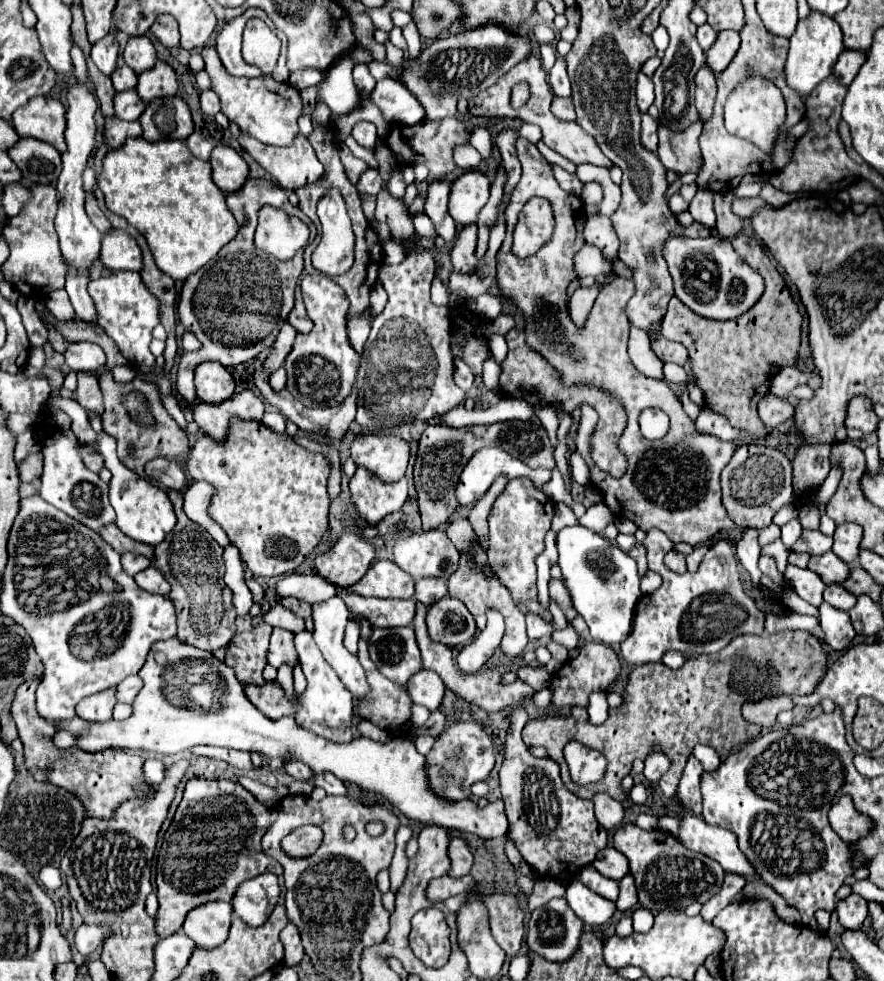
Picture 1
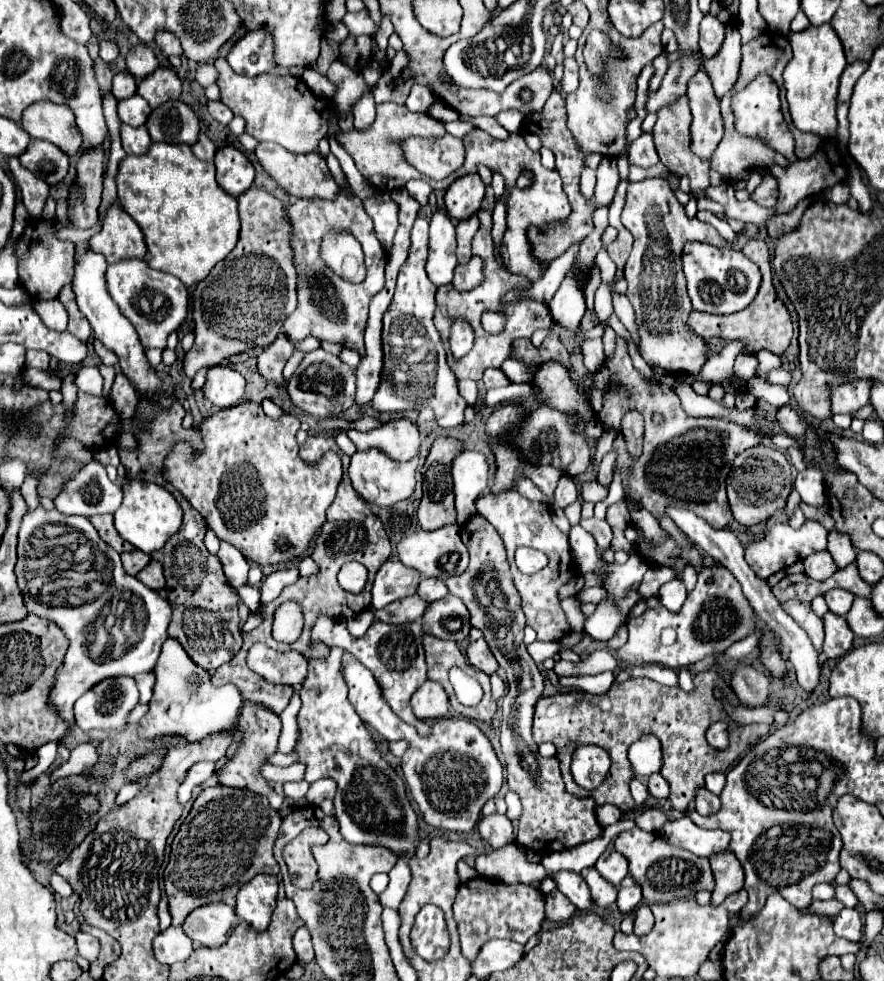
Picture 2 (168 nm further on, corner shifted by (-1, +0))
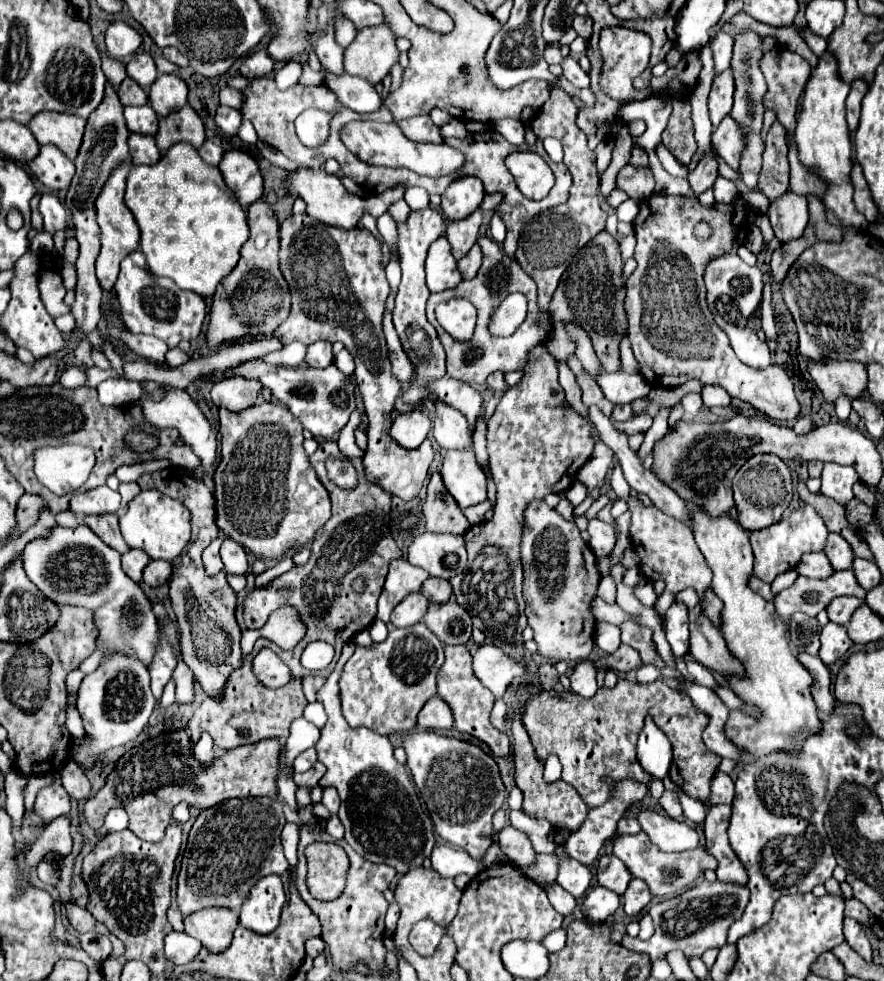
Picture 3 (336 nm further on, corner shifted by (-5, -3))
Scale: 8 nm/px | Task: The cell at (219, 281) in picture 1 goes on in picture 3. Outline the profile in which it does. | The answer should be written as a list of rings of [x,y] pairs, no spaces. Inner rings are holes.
[[[256,201],[248,207],[250,239],[242,247],[238,265],[218,285],[212,307],[210,327],[206,331],[206,343],[216,349],[228,341],[242,337],[272,337],[290,315],[290,289],[280,271],[280,245],[278,245],[278,217],[266,201]]]

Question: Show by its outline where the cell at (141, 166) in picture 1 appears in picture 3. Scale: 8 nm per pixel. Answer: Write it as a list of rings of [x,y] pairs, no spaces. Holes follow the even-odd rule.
[[[188,143],[172,145],[156,165],[132,165],[126,185],[126,205],[140,227],[140,249],[148,255],[150,271],[158,277],[170,277],[180,289],[194,291],[202,297],[210,297],[222,277],[234,269],[240,259],[240,247],[248,239],[246,211],[224,185],[218,167],[204,163]]]

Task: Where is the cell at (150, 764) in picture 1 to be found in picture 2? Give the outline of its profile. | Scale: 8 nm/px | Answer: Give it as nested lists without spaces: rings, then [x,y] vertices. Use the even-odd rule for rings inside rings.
[[[124,784],[124,786],[120,788],[118,796],[116,796],[116,806],[126,804],[126,802],[128,802],[132,796],[136,796],[140,790],[142,790],[142,786],[138,786],[138,784]]]

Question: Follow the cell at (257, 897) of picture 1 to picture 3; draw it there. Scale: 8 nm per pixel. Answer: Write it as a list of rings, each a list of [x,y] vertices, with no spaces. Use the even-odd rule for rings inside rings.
[[[268,875],[256,881],[240,911],[240,923],[254,933],[268,935],[280,923],[284,905],[284,887],[278,875]]]

